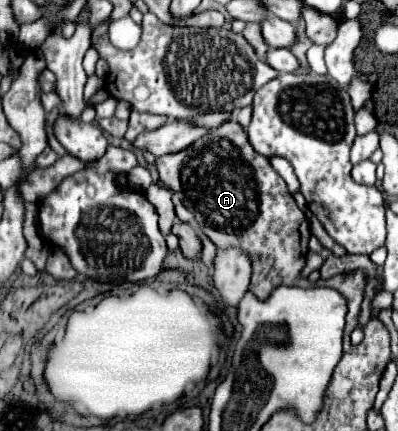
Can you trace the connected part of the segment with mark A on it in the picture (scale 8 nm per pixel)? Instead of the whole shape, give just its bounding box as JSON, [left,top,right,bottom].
[156,120,310,300]

